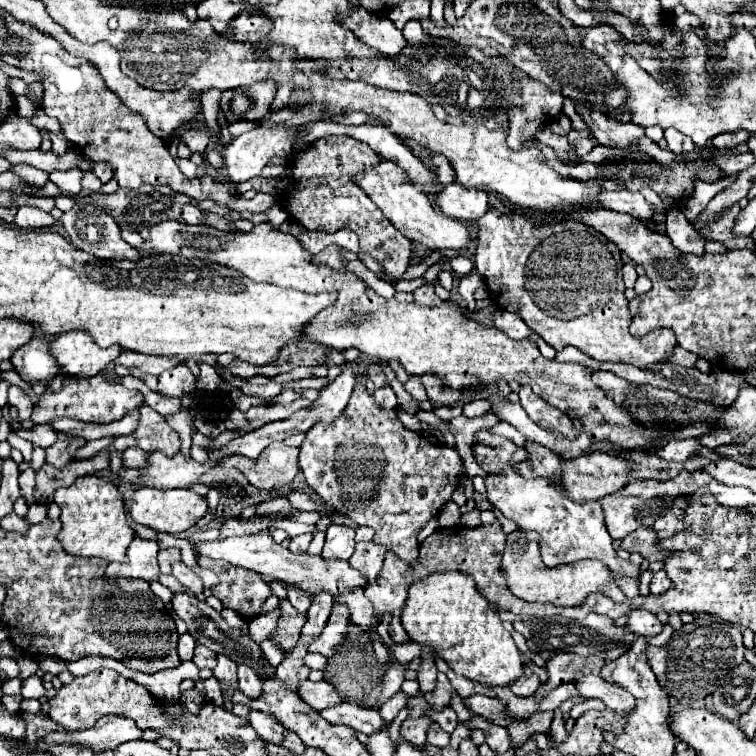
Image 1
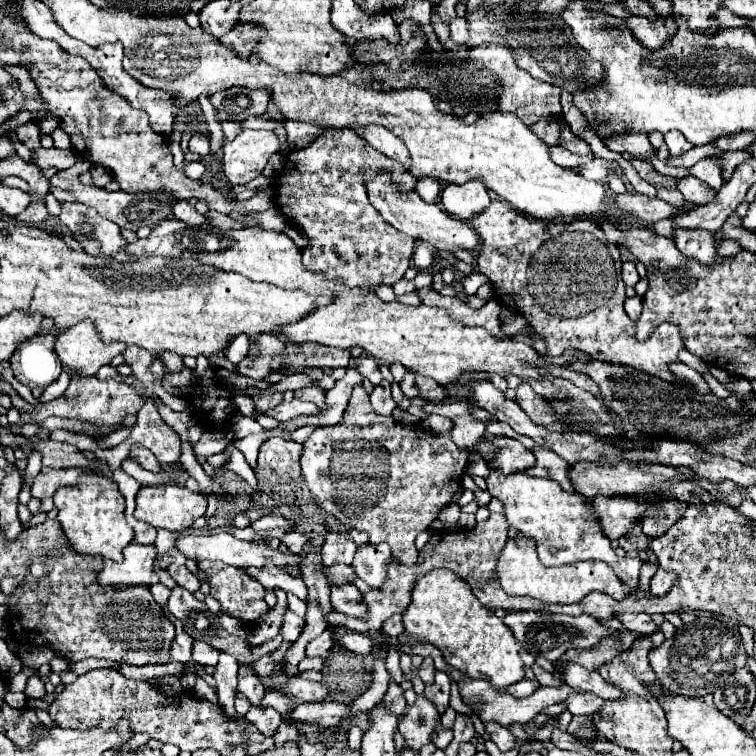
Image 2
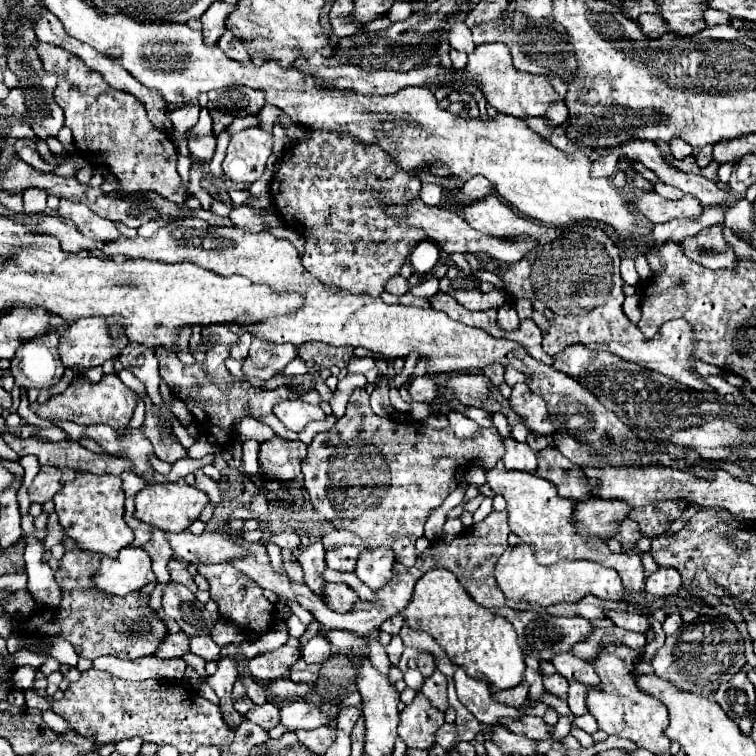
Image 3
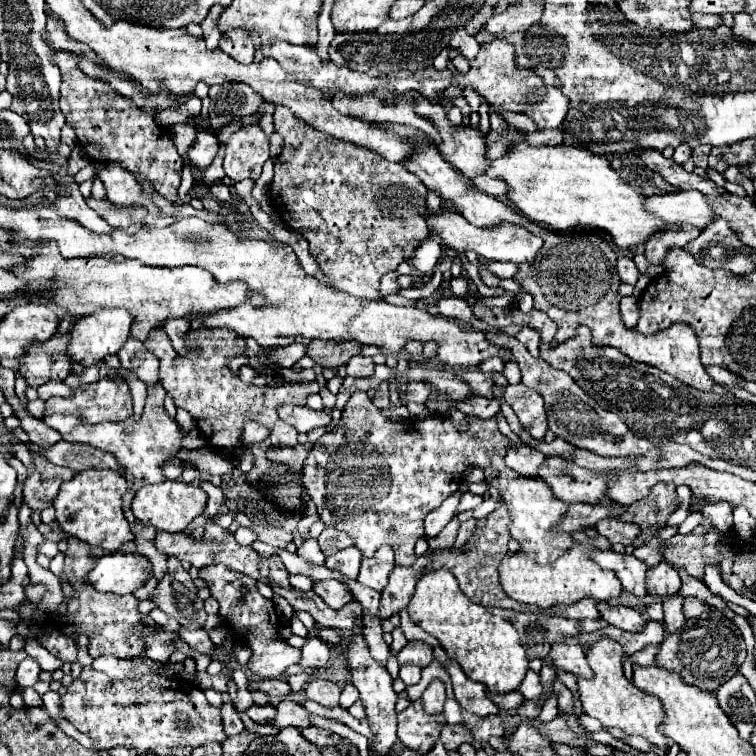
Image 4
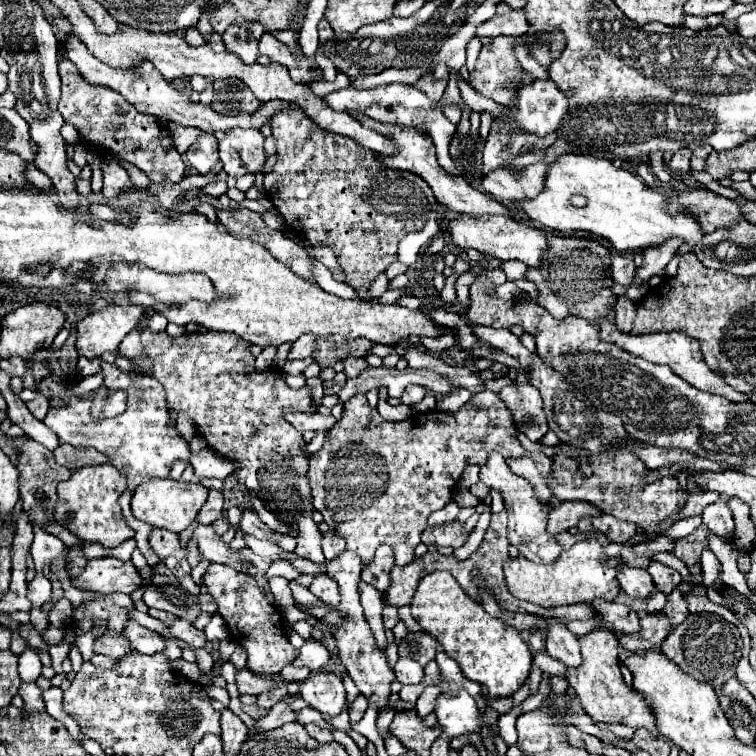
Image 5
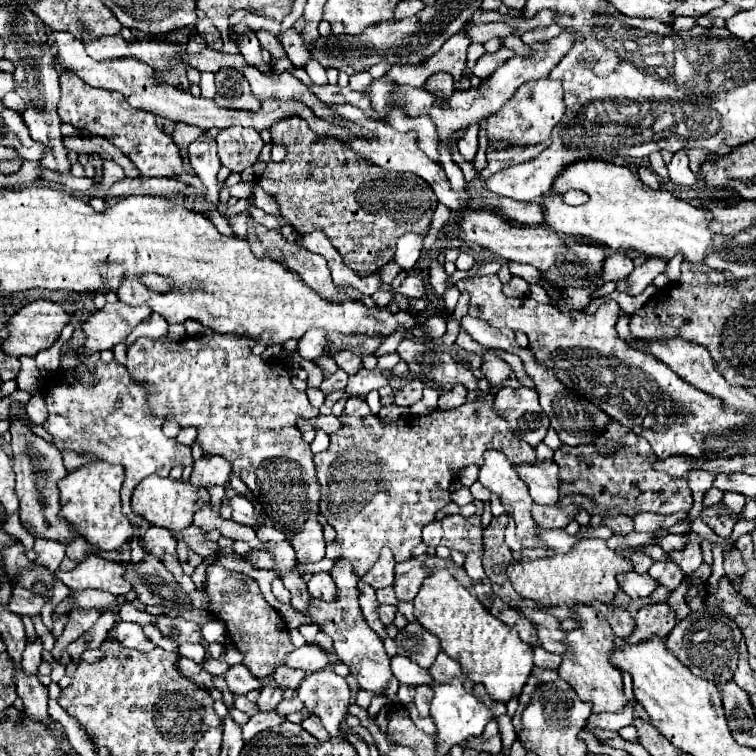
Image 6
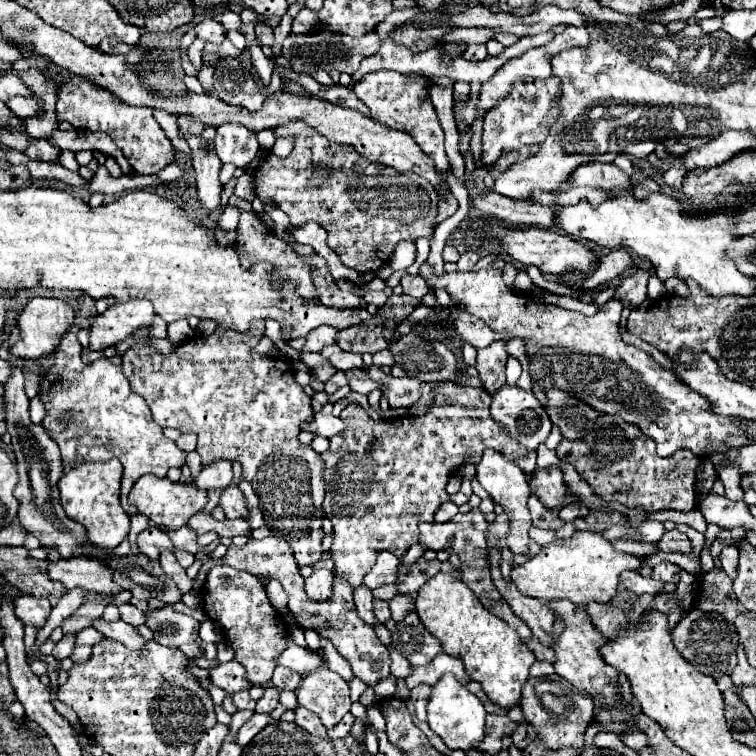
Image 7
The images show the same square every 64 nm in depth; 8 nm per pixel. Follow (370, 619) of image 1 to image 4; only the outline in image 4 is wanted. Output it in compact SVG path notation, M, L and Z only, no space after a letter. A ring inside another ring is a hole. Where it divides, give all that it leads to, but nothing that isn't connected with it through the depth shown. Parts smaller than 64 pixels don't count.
M322 580L314 584L314 592L334 610L340 610L342 606L346 606L354 596L352 592L346 588L346 584L338 582L338 580Z

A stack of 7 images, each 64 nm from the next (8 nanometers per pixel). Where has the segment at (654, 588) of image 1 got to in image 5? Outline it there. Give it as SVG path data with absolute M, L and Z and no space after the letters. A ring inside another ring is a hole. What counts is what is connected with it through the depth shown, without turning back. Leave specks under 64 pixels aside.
M652 562L646 570L648 570L648 574L652 576L656 590L658 590L658 592L664 592L664 594L670 594L670 592L672 592L674 588L678 588L680 582L682 582L680 574L678 574L674 568L664 566L664 564L660 564L660 562Z

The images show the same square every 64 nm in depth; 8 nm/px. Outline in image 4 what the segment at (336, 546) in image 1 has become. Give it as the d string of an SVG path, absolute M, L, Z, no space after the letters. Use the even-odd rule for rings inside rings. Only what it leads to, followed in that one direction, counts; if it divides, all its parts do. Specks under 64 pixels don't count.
M350 546L350 548L338 550L334 555L327 557L324 565L330 570L346 574L350 580L356 580L360 560L362 560L360 550L356 546Z

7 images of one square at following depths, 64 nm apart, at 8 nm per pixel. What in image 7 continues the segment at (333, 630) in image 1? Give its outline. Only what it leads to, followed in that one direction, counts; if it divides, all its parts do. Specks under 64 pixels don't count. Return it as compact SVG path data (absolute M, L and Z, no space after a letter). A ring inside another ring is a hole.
M289 641L288 648L278 656L278 664L286 666L298 674L308 674L320 668L324 662L320 652L314 652L310 648L300 648L292 641Z

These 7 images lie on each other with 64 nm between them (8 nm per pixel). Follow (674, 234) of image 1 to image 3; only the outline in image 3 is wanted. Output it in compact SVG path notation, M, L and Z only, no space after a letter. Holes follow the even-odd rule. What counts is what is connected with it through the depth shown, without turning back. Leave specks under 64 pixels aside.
M710 226L700 230L696 236L684 238L680 248L682 252L688 254L690 260L718 270L718 268L734 268L738 258L736 254L726 246L724 242L724 234L722 234L724 226Z

